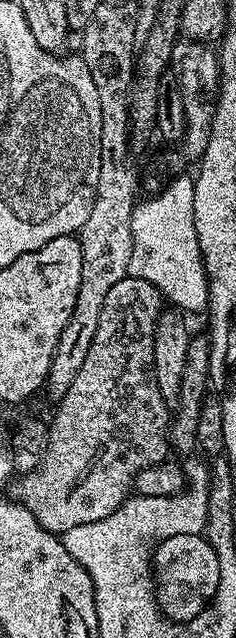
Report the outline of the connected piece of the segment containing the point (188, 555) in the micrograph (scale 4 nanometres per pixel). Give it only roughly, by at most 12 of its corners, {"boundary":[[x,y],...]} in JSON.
{"boundary":[[201,535],[158,541],[157,604],[195,619],[219,587],[219,559]]}

